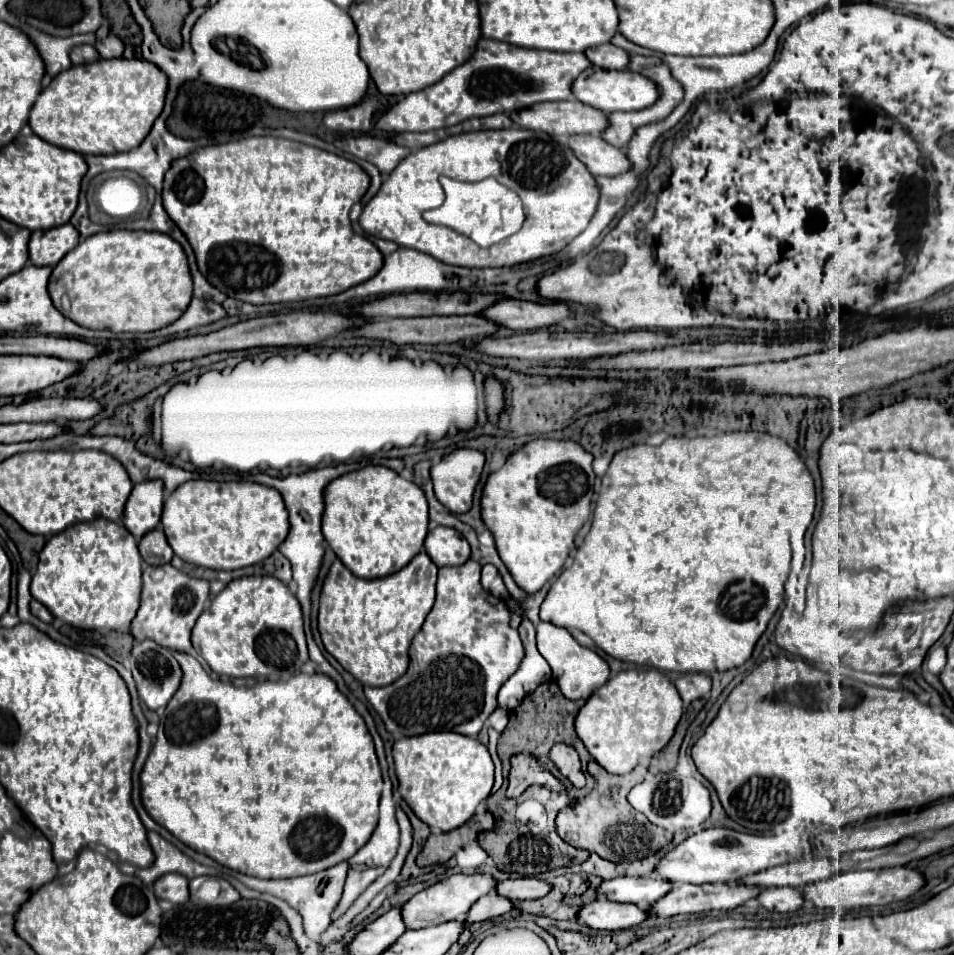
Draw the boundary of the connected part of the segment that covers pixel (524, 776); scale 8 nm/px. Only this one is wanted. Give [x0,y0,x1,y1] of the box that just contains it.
[508,754,544,798]

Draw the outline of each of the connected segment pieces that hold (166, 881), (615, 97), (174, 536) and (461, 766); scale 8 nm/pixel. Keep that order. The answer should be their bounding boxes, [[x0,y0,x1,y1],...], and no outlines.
[[154,874,190,904],[572,68,658,112],[162,480,290,570],[392,732,494,832]]

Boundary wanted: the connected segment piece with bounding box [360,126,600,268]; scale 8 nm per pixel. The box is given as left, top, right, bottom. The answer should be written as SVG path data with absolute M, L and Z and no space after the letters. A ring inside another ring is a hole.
M514 126L450 136L406 156L406 160L402 160L402 164L398 164L398 168L382 182L380 192L364 206L360 226L366 234L420 250L446 264L466 268L504 268L560 252L560 246L566 246L586 230L598 208L598 200L598 182L588 172L586 164L574 156L566 136L550 136L546 132ZM440 174L466 182L494 176L522 198L526 214L524 226L500 244L478 248L472 240L466 240L466 236L426 224L422 212L440 208L446 200L446 192L438 182Z

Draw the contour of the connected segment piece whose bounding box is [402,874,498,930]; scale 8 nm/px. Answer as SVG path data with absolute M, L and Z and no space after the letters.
M452 874L446 880L440 880L438 884L430 886L428 890L418 892L416 896L412 896L412 900L408 900L402 906L402 918L406 920L406 928L418 930L418 928L426 928L426 926L434 926L434 924L442 924L448 920L464 920L468 916L468 908L472 908L472 904L486 896L496 892L496 878L490 874Z

